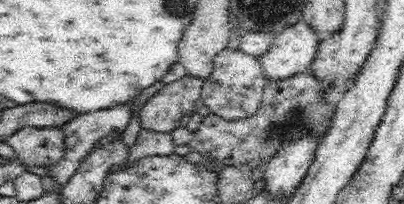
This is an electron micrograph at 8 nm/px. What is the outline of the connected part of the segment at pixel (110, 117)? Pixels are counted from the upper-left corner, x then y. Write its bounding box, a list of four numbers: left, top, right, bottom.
[48,104,132,188]

